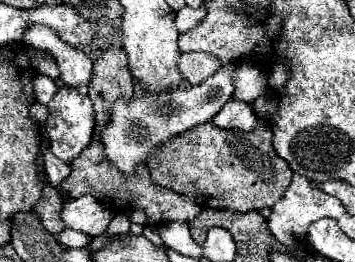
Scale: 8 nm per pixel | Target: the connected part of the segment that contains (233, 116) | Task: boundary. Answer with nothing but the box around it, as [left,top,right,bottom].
[212,98,258,132]

